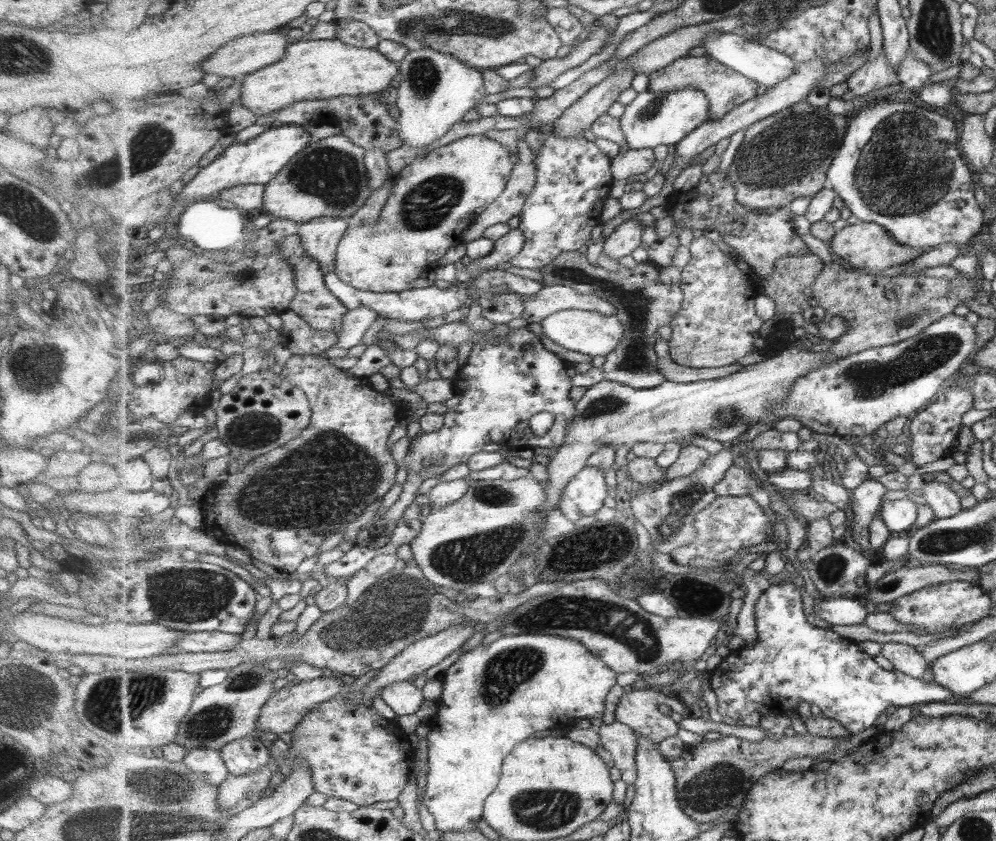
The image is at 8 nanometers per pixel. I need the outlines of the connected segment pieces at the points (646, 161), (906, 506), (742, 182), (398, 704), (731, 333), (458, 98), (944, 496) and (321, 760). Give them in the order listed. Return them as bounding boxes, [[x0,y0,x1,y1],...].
[[612,149,658,179],[881,498,919,534],[727,100,848,211],[380,681,425,716],[668,233,764,369],[395,48,489,151],[921,478,963,519],[286,693,417,807]]

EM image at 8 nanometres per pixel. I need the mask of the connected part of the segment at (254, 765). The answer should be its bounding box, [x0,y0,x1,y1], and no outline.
[220,734,273,776]

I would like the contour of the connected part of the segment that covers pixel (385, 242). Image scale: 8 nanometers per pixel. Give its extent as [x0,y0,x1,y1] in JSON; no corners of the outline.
[334,135,519,293]

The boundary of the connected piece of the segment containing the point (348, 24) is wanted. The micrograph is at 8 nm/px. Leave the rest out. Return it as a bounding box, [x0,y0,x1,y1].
[335,18,382,50]

